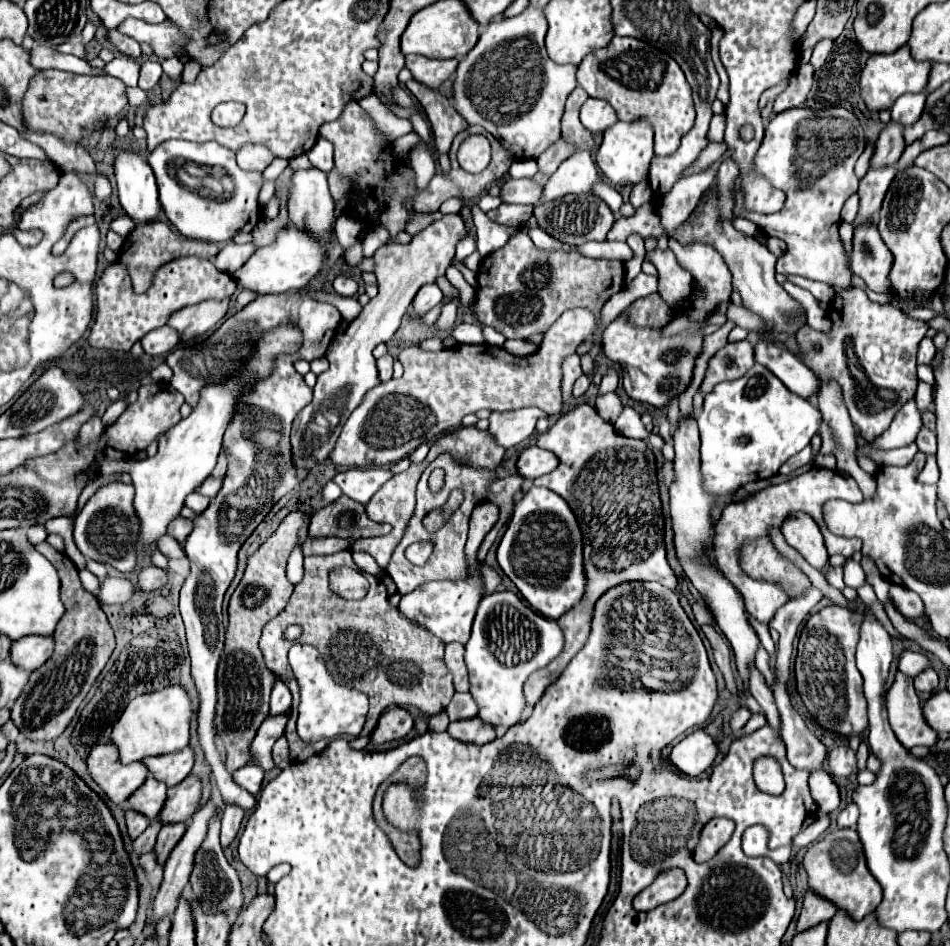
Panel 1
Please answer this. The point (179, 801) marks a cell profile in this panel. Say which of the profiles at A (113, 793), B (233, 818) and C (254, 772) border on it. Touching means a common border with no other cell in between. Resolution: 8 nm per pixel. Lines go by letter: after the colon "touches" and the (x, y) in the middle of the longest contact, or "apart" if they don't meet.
A: apart
B: apart
C: apart

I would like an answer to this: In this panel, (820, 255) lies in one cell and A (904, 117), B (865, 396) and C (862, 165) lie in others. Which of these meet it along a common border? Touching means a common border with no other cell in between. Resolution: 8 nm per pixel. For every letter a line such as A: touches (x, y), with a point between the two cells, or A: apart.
A: apart
B: touches (843, 288)
C: touches (856, 161)

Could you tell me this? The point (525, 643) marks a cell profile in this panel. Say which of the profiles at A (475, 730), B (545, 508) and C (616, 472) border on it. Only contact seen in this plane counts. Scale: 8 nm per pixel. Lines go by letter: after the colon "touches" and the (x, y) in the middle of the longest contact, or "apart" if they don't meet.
A: touches (488, 724)
B: touches (538, 611)
C: touches (550, 661)

